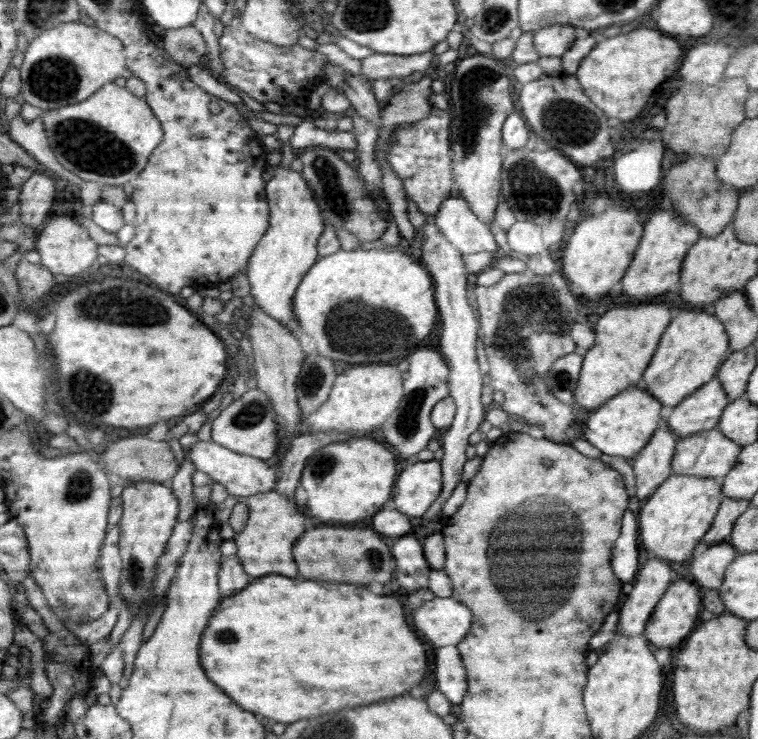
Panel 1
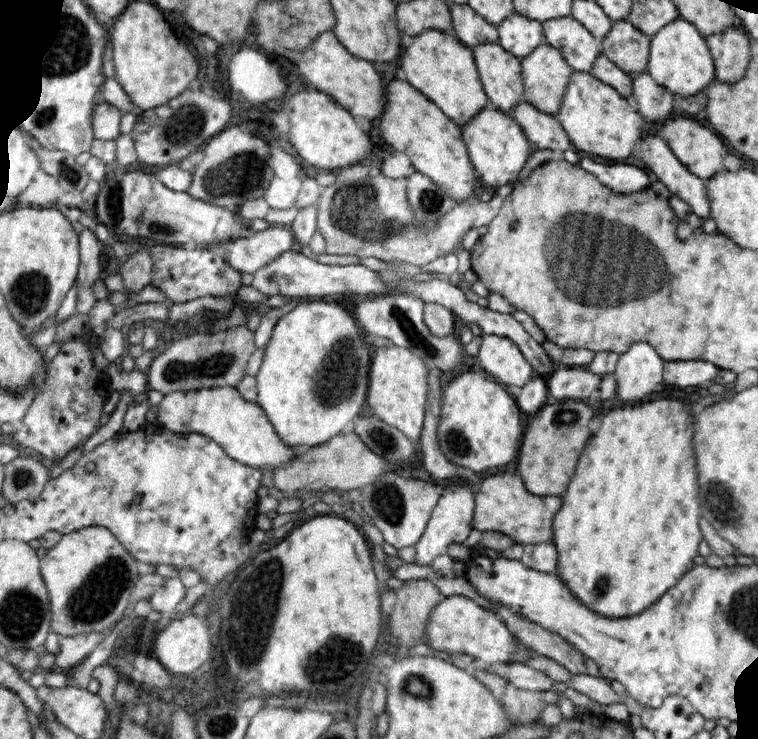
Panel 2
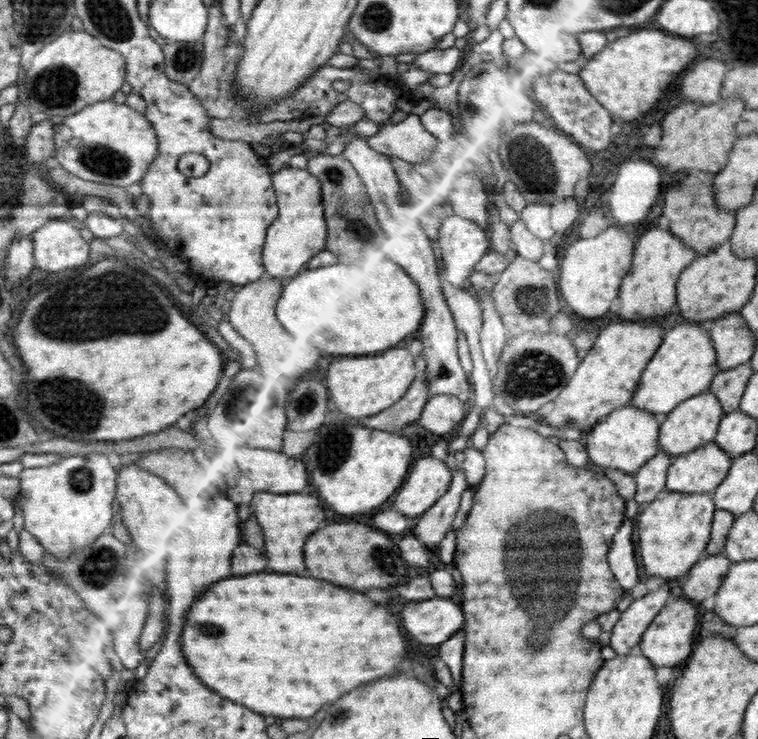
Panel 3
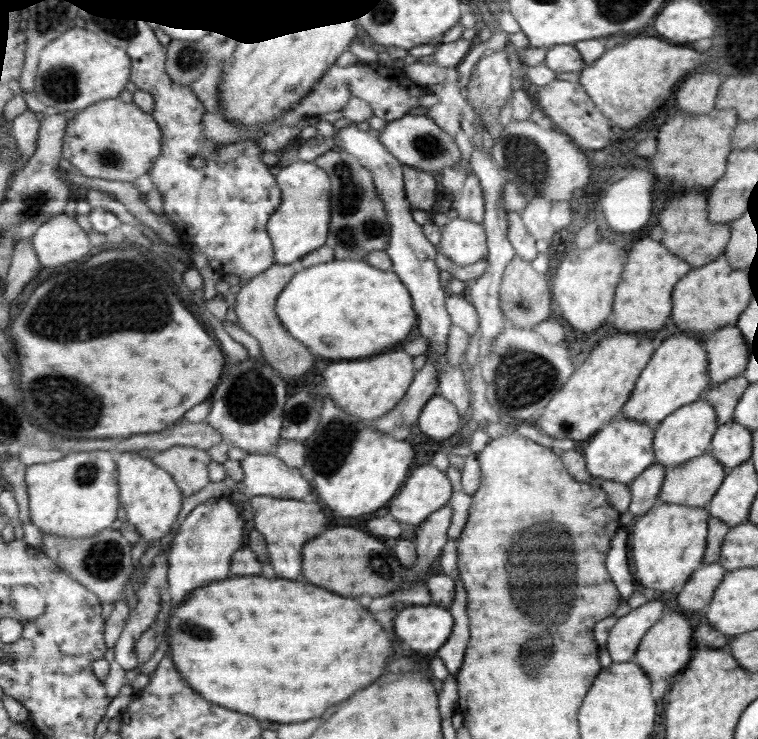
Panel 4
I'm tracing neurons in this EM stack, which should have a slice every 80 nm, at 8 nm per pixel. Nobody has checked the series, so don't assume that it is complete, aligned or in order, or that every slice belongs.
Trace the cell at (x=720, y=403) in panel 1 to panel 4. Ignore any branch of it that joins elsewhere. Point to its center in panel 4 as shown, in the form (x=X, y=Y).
(x=687, y=435)

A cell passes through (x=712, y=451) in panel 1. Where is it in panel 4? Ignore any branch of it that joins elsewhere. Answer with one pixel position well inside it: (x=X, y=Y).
(x=695, y=483)

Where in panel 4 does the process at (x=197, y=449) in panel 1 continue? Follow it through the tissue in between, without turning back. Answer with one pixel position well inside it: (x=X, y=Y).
(x=265, y=476)

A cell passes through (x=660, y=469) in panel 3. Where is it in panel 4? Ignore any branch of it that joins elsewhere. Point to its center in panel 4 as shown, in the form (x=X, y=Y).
(x=646, y=490)

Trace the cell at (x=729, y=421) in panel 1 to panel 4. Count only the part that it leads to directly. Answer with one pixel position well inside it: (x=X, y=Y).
(x=733, y=445)

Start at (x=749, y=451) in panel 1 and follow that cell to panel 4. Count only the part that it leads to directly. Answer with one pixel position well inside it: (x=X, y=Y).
(x=732, y=505)

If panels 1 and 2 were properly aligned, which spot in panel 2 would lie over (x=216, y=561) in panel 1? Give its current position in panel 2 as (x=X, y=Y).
(x=526, y=573)

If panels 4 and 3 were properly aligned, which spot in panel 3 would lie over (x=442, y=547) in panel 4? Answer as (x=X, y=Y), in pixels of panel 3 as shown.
(x=445, y=542)

